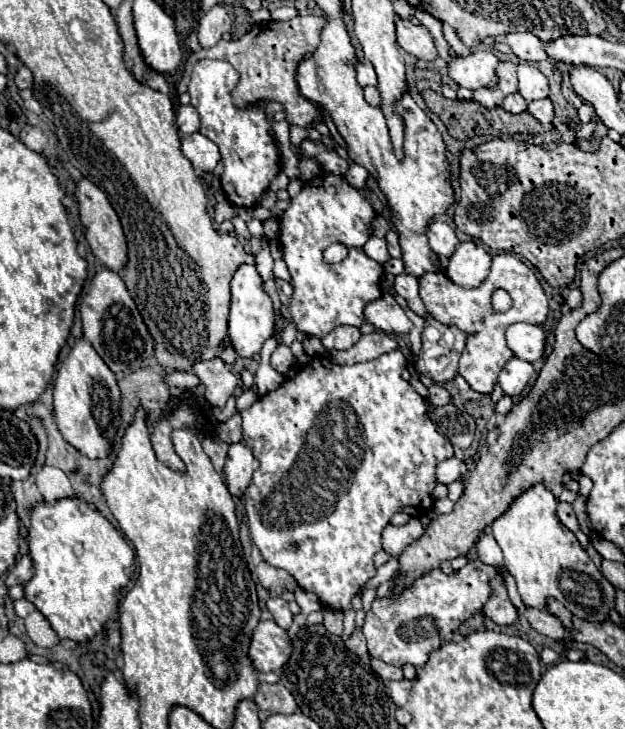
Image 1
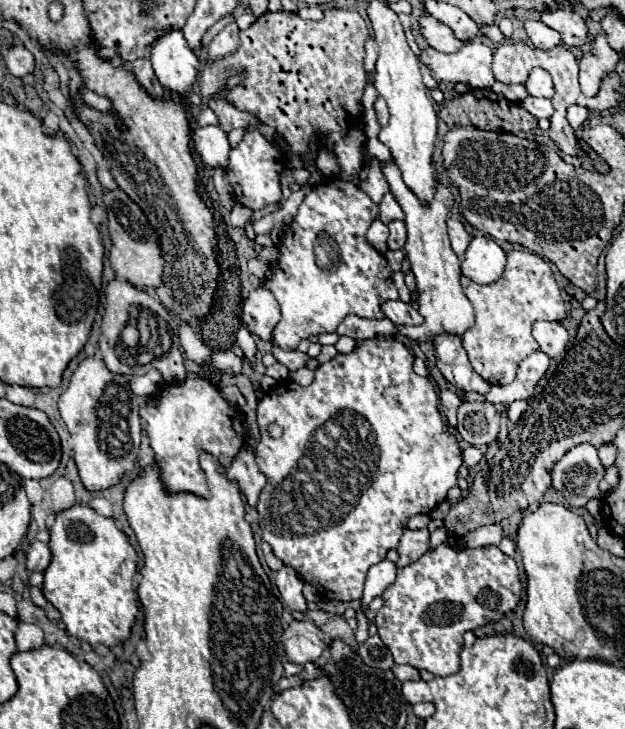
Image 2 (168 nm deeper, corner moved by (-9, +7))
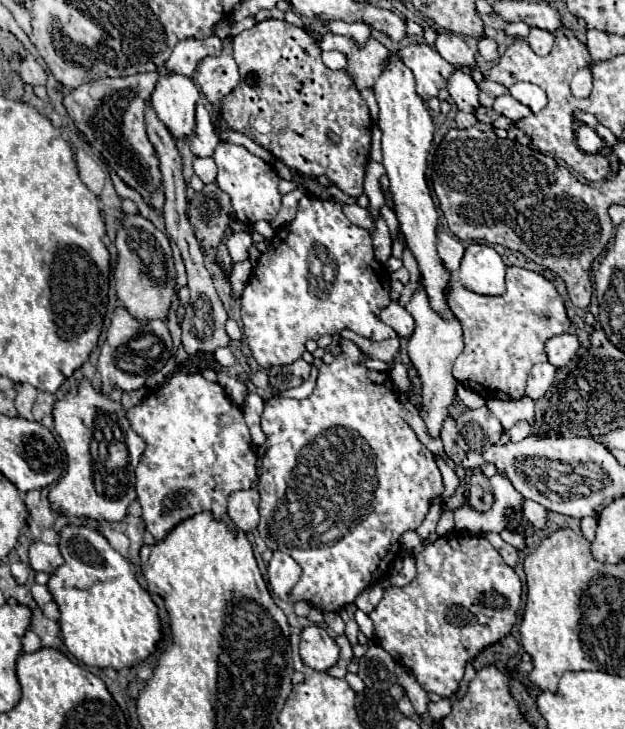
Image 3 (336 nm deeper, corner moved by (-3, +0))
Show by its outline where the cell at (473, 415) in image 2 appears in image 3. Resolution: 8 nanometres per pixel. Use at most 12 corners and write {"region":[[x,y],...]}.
{"region":[[467,409],[457,417],[457,445],[483,453],[503,435],[501,421]]}

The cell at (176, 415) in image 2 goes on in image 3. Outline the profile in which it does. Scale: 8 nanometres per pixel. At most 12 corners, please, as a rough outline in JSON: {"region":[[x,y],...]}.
{"region":[[175,371],[141,405],[143,525],[223,519],[257,457],[217,381]]}

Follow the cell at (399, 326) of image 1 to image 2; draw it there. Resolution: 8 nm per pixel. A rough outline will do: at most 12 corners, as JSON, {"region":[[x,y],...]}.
{"region":[[401,300],[381,304],[385,318],[405,326],[421,324],[421,314]]}

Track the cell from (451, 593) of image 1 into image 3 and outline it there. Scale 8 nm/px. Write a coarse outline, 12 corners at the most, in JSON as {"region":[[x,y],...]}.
{"region":[[485,537],[423,547],[377,643],[451,697],[511,633],[521,579]]}

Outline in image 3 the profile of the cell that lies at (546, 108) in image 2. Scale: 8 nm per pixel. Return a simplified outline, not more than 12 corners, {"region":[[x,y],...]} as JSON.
{"region":[[511,95],[495,99],[493,109],[507,119],[531,115],[531,109],[521,105]]}

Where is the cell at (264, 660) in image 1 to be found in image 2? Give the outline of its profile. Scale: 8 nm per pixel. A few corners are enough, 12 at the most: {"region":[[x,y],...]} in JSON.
{"region":[[293,620],[281,636],[287,660],[303,666],[327,648],[313,622]]}

